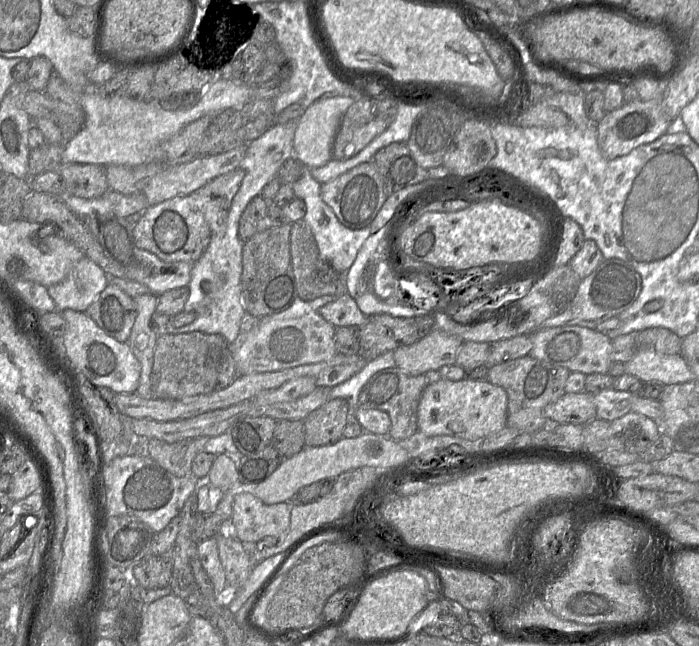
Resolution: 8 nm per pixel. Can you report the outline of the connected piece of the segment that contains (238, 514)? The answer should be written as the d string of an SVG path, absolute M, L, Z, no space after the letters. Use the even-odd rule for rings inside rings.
M241 492L233 496L231 520L237 539L241 542L259 542L266 537L285 535L290 525L291 499L276 504L265 504L256 496Z

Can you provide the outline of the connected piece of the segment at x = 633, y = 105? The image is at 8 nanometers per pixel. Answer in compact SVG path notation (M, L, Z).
M662 98L624 103L620 108L605 114L596 124L597 143L604 158L612 160L627 155L638 146L653 142L667 133L672 121L665 117Z

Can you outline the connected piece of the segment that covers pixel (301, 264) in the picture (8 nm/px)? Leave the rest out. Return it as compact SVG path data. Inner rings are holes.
M303 219L291 224L290 253L300 299L311 301L324 295L335 295L335 282L324 284L318 279L318 245L311 228Z

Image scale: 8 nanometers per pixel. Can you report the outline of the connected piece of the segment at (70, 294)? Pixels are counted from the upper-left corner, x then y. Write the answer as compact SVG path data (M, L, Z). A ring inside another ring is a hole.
M84 256L76 262L65 279L48 287L57 310L86 312L109 284L109 276L95 262Z

